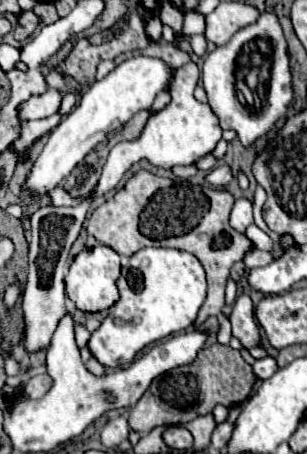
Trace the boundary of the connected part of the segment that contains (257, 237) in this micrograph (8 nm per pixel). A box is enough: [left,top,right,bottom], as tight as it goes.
[246,225,274,251]

